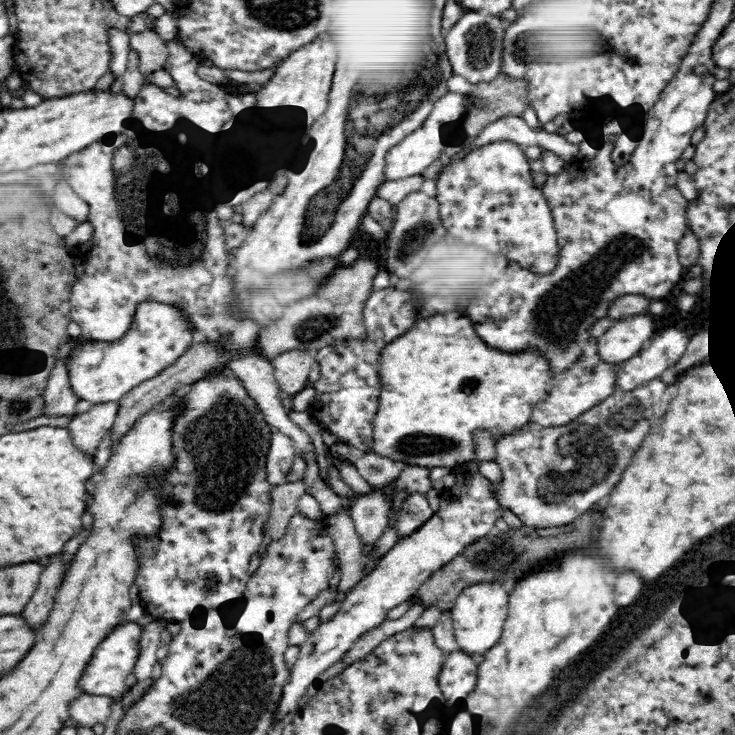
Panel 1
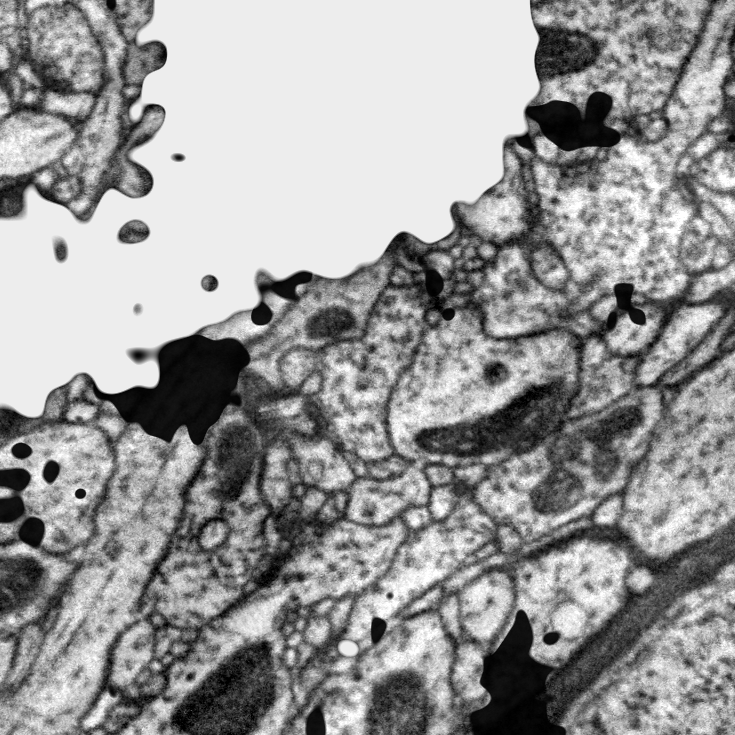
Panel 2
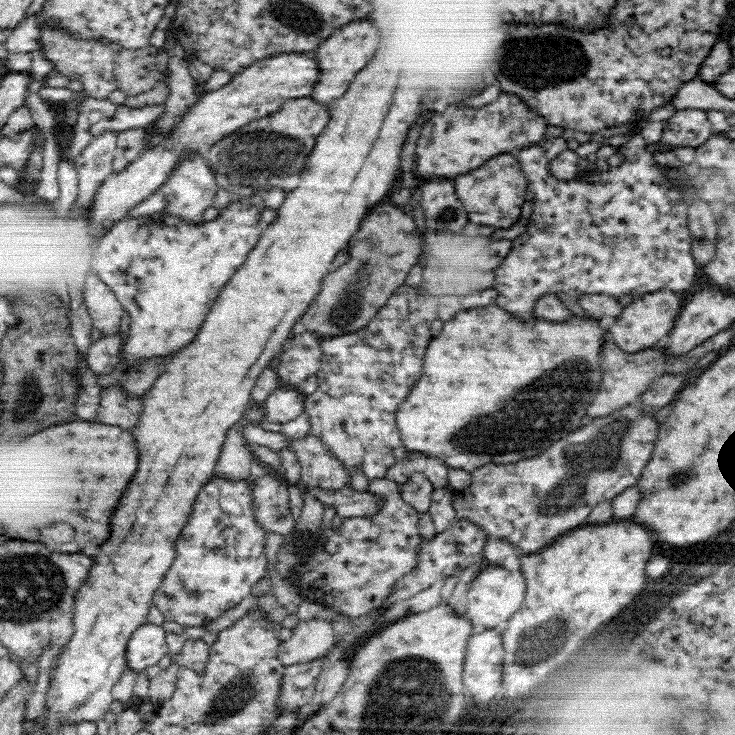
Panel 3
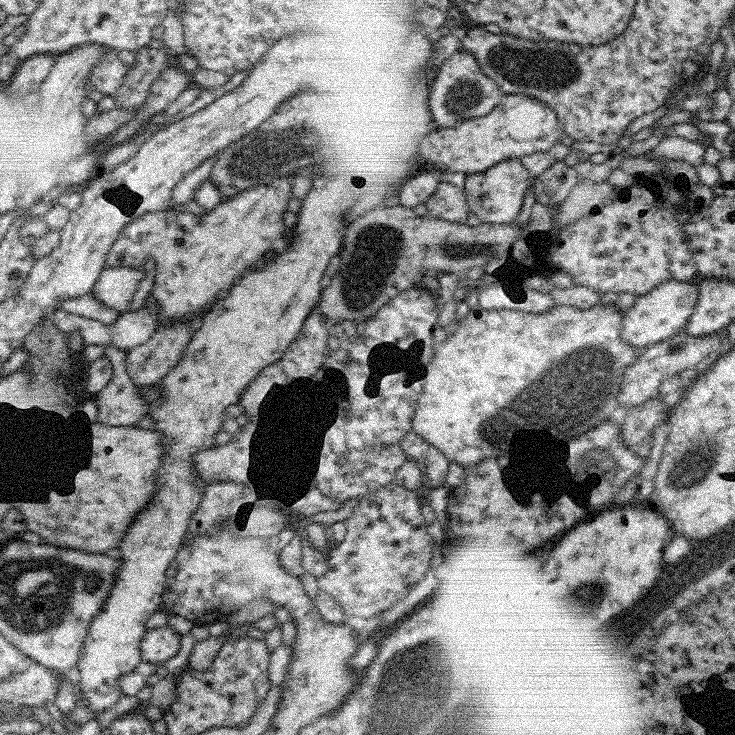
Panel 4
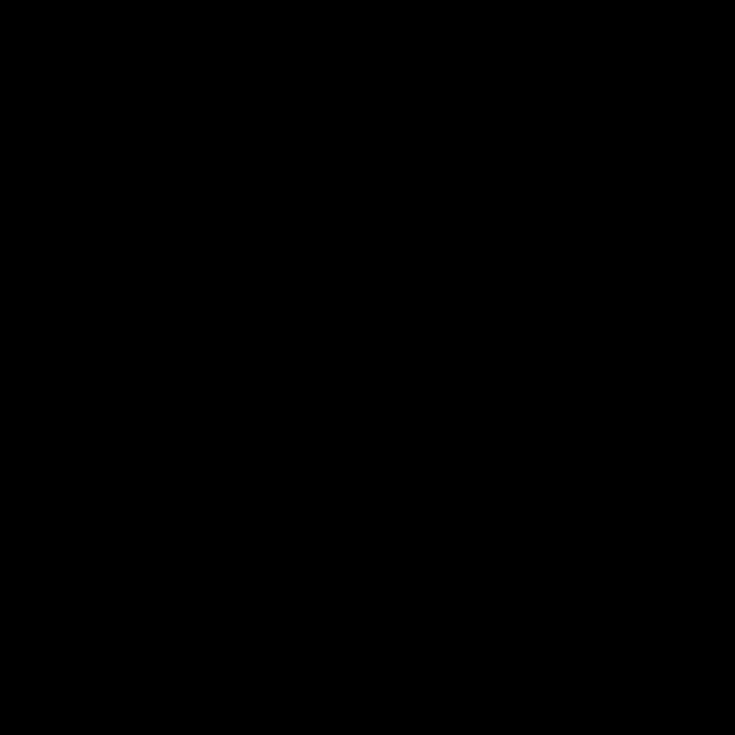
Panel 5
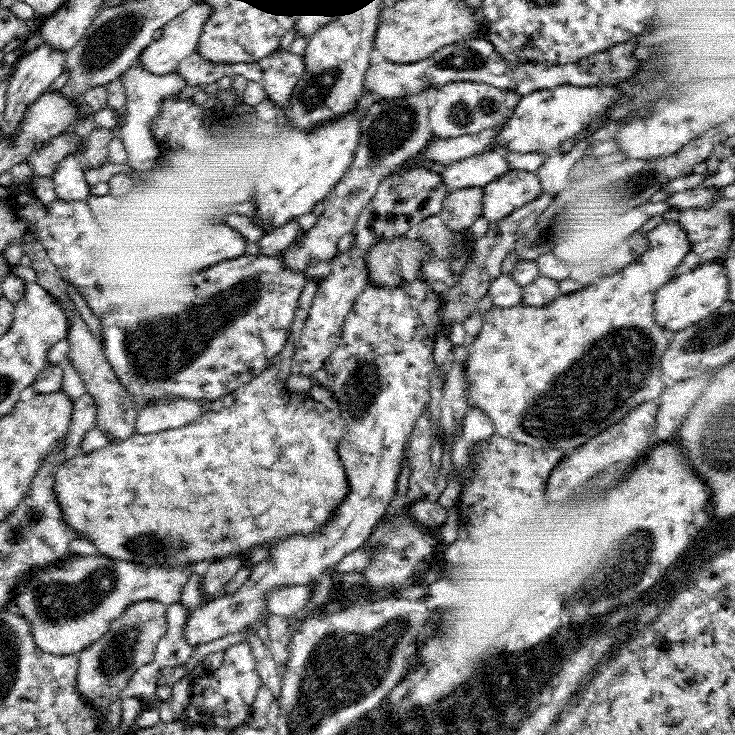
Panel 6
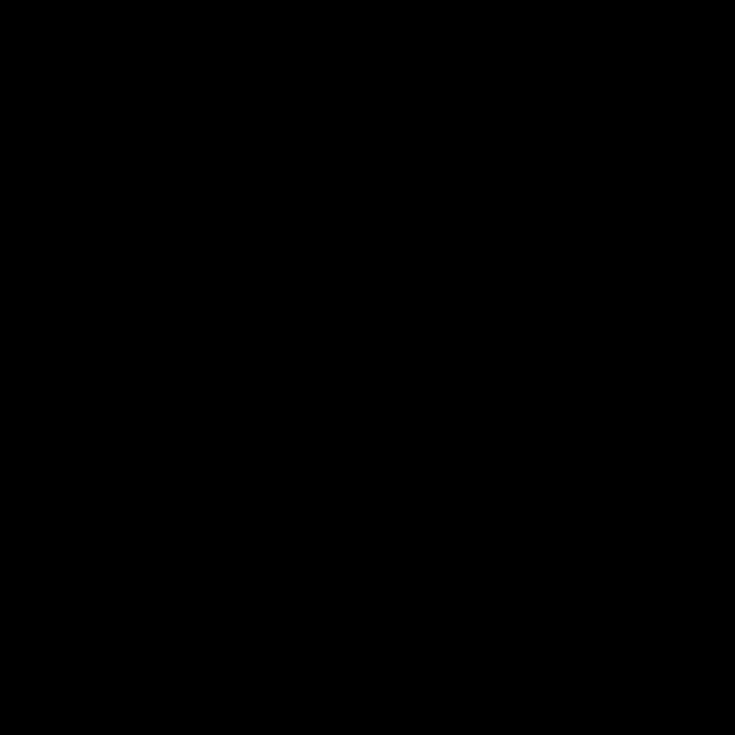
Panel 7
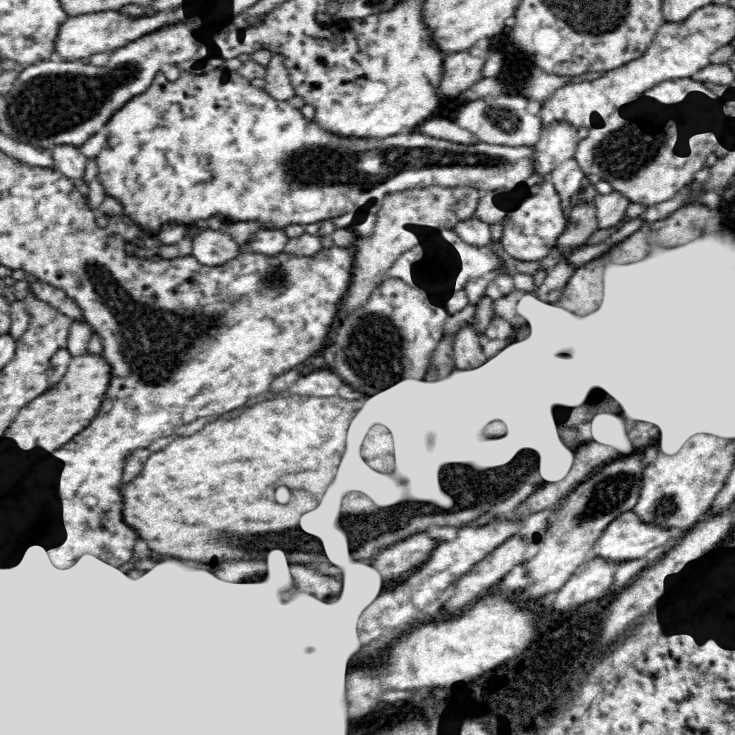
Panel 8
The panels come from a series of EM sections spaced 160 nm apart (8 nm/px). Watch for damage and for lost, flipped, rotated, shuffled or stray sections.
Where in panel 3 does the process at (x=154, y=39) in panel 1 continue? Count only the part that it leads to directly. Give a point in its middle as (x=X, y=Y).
(x=137, y=72)

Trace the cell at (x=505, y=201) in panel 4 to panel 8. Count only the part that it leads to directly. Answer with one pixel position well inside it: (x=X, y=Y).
(x=532, y=231)

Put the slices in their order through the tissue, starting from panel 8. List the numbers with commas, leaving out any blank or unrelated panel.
8, 6, 4, 3, 2, 1

